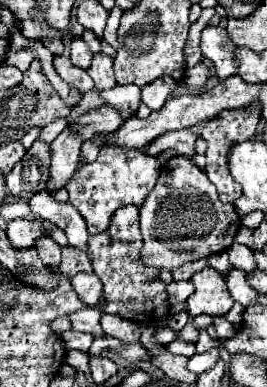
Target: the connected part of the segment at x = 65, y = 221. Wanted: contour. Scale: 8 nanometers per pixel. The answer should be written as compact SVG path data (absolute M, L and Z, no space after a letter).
M39 191L31 197L29 205L31 205L33 217L41 217L41 219L55 223L59 229L65 231L65 235L73 247L85 249L85 245L87 245L85 223L81 219L79 211L75 211L75 207L71 207L71 203L55 201L47 191Z

